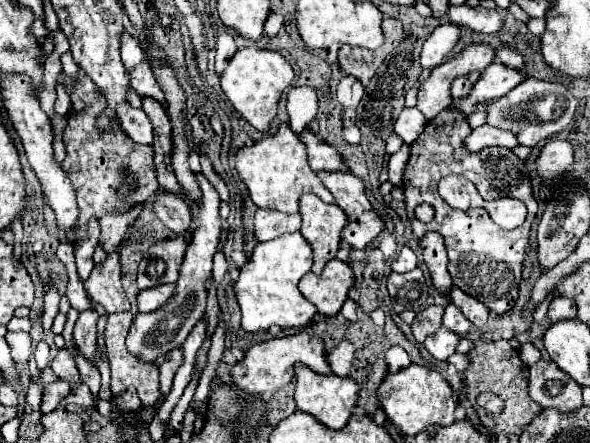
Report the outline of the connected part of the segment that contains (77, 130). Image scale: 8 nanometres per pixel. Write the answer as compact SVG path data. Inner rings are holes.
M79 69L77 79L71 79L67 73L59 73L57 83L61 83L69 97L71 97L71 109L67 113L67 127L63 131L63 143L67 149L67 157L61 163L63 171L69 175L75 193L77 193L77 239L87 239L89 219L103 217L107 213L125 213L135 203L147 201L155 191L159 189L155 167L153 167L153 147L151 145L137 145L129 141L129 137L121 131L119 123L113 123L105 129L97 127L97 117L105 111L105 97L101 97L97 85ZM123 173L127 173L129 179L137 183L133 193L127 199L119 199L117 185L123 179Z

